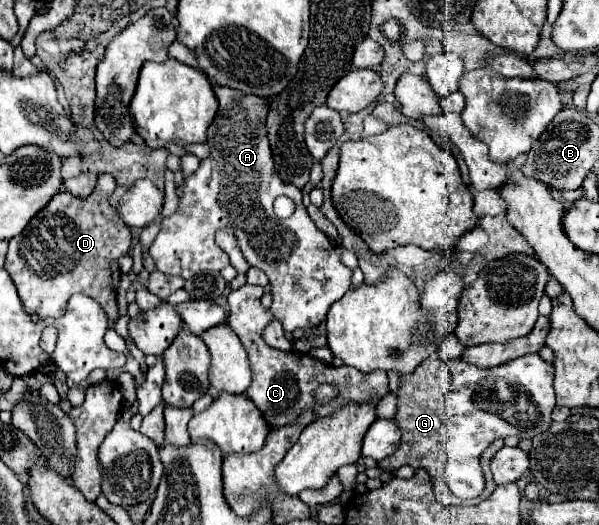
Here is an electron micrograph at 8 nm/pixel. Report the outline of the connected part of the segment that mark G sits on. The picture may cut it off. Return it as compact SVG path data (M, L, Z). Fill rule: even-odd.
M434 356L428 358L428 360L424 360L412 374L402 376L402 386L398 390L400 404L398 404L398 412L394 416L396 422L398 422L398 426L400 426L400 430L402 430L402 442L400 442L400 448L392 456L380 460L378 466L382 470L398 470L400 466L406 466L406 464L412 466L412 468L426 468L428 474L434 480L436 498L442 504L446 504L446 506L450 506L450 504L458 504L458 506L460 504L478 504L478 502L486 500L494 492L494 488L496 488L496 484L492 480L492 474L488 470L488 464L490 464L492 454L498 452L504 446L504 442L496 440L488 448L488 452L482 454L482 472L486 476L486 488L484 488L484 492L478 498L470 500L470 502L462 502L460 498L456 498L452 494L452 490L448 490L448 484L446 484L446 478L444 478L444 468L446 468L446 462L448 462L448 456L446 456L446 432L448 432L446 392L450 390L450 386L452 386L452 374L450 374L446 362L442 362L440 358L434 358Z

